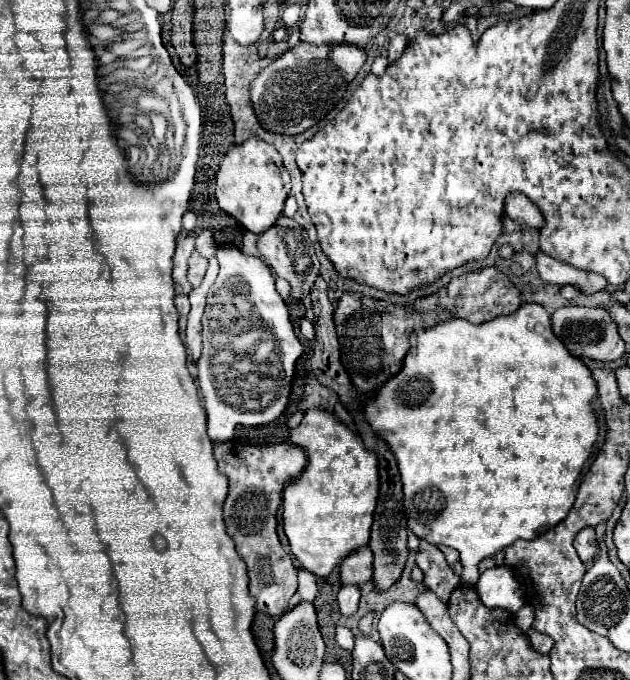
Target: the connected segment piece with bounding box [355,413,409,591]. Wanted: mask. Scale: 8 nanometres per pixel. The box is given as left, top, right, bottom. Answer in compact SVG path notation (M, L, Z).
M361 413L355 415L355 423L357 423L359 435L361 435L365 447L369 451L373 451L379 459L379 483L381 483L381 487L379 487L379 499L377 499L377 509L375 509L375 521L373 521L373 527L371 527L369 549L375 555L373 581L375 581L375 587L383 591L383 589L391 587L401 577L401 571L403 571L407 555L409 555L409 549L407 549L409 529L407 529L407 521L401 513L401 487L399 487L401 481L399 481L397 463L395 463L395 457L393 457L391 449L369 429L369 425L365 425L365 421L361 421Z

